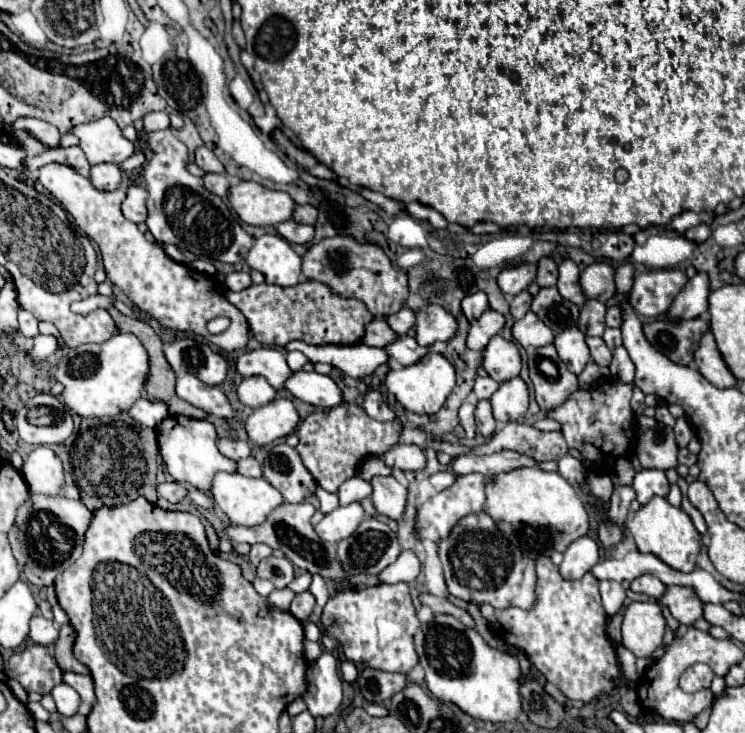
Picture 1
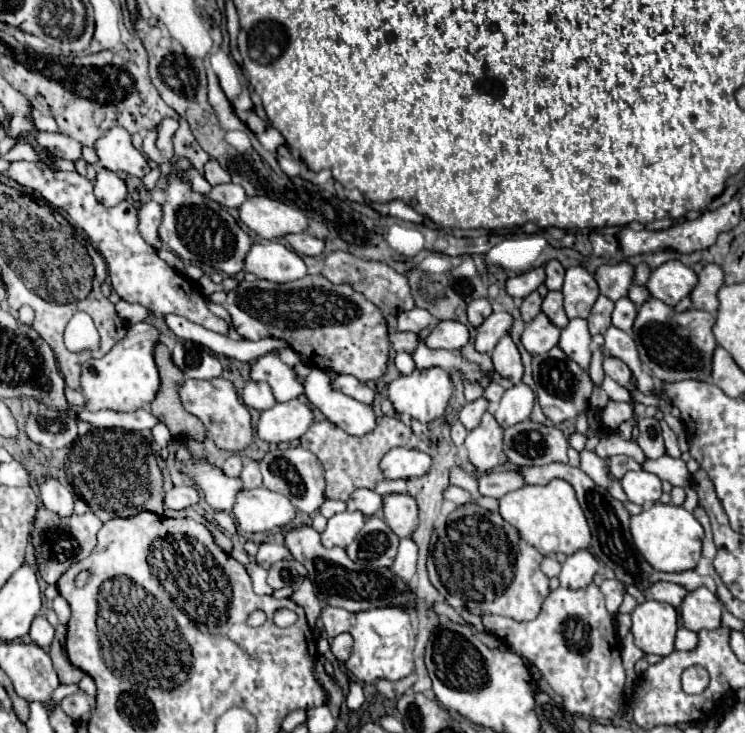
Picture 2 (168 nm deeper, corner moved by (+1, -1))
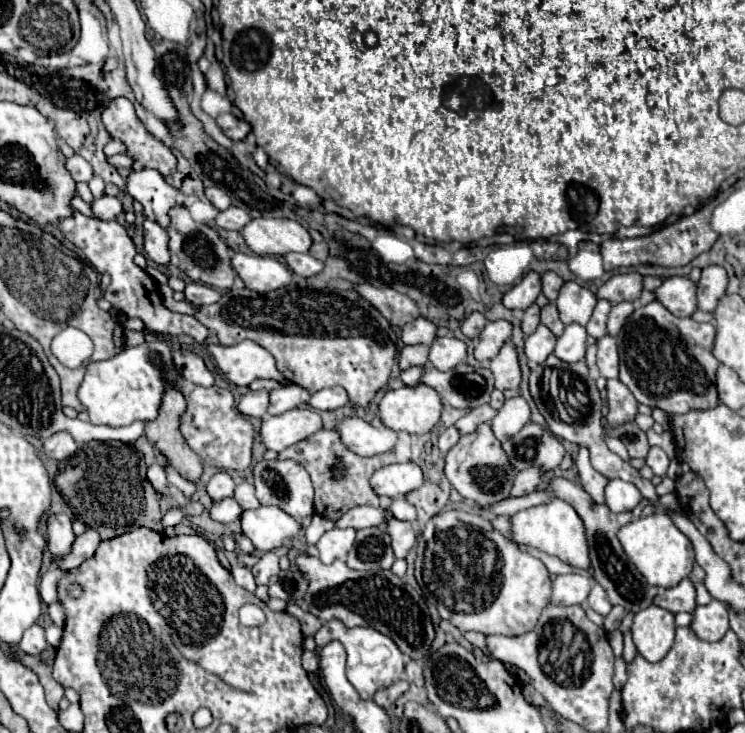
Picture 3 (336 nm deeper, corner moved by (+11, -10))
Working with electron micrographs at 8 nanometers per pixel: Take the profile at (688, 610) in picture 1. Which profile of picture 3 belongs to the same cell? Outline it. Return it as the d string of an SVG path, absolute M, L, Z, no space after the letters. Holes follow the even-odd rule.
M712 599L708 605L698 605L692 613L690 629L698 639L720 641L728 631L728 607L718 599Z

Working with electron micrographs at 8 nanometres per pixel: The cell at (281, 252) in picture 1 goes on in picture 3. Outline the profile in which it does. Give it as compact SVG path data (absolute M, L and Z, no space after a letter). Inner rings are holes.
M236 253L232 257L232 265L244 285L256 293L268 293L292 281L292 271L270 255Z

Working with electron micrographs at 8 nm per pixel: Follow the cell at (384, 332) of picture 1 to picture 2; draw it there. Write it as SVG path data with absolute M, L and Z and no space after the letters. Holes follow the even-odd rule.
M396 332L396 334L390 334L390 342L396 352L412 354L416 350L416 346L420 344L420 338L414 332Z

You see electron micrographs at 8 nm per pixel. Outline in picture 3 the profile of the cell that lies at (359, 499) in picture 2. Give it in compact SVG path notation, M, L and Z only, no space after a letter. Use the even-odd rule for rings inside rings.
M360 505L360 507L354 507L352 511L344 513L338 521L336 521L336 527L354 527L354 529L366 529L366 527L374 527L374 525L380 525L384 523L386 519L386 513L382 509L376 509L376 507L368 507L368 505Z

